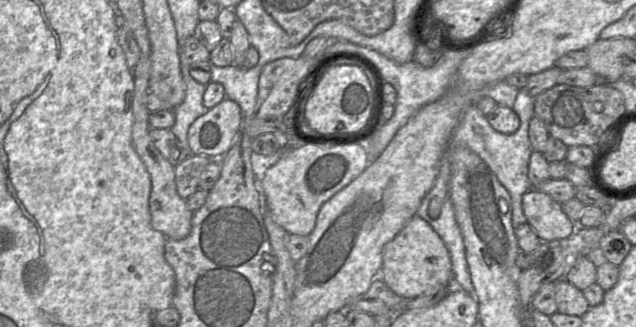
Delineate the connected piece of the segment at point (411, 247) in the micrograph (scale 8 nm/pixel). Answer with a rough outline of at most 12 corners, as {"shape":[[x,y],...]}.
{"shape":[[417,215],[384,246],[379,276],[404,299],[453,285],[445,243]]}

